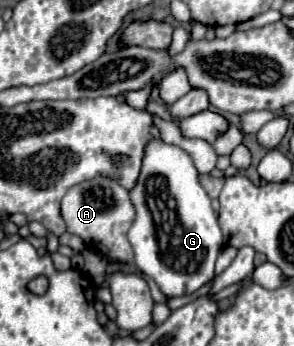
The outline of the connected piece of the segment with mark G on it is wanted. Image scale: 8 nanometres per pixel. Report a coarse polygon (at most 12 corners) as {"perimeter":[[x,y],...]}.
{"perimeter":[[144,147],[136,267],[168,297],[214,277],[222,231],[186,151]]}

